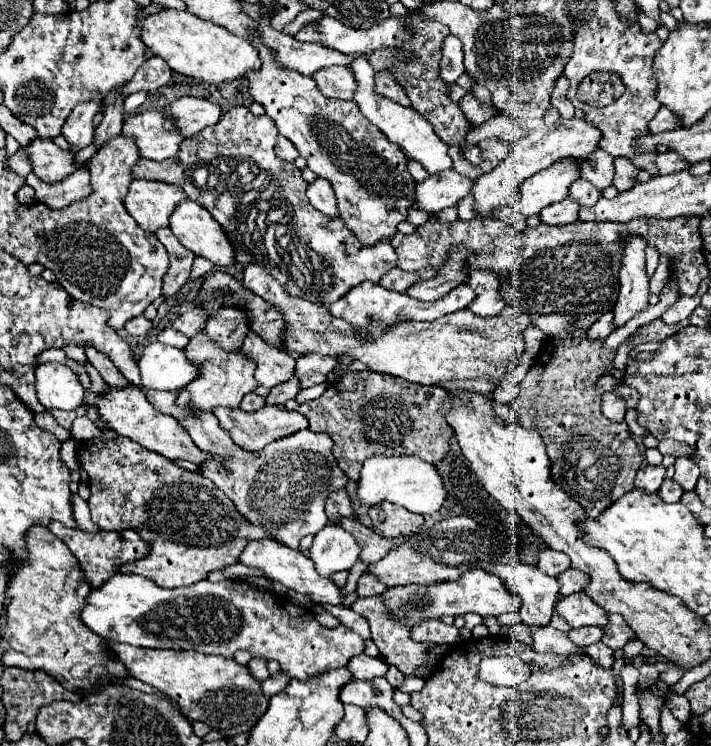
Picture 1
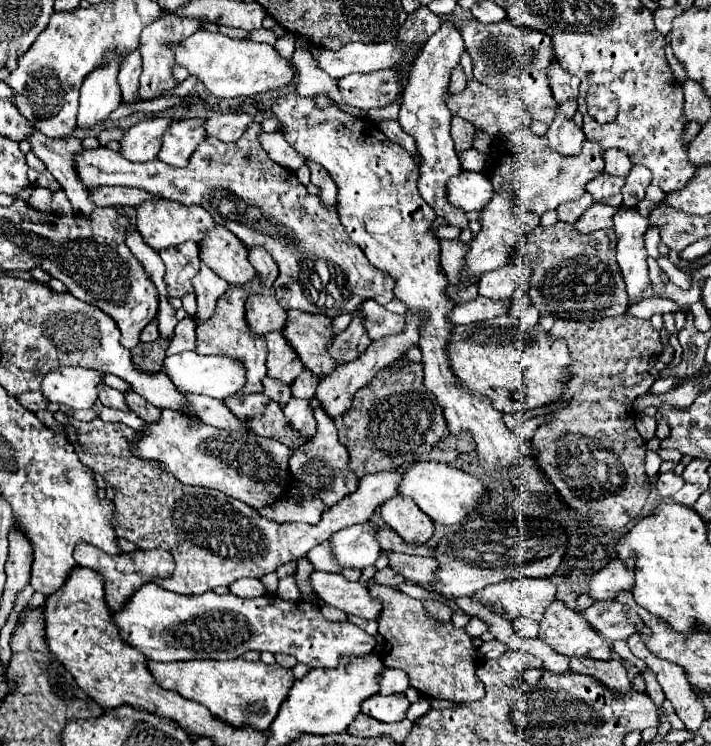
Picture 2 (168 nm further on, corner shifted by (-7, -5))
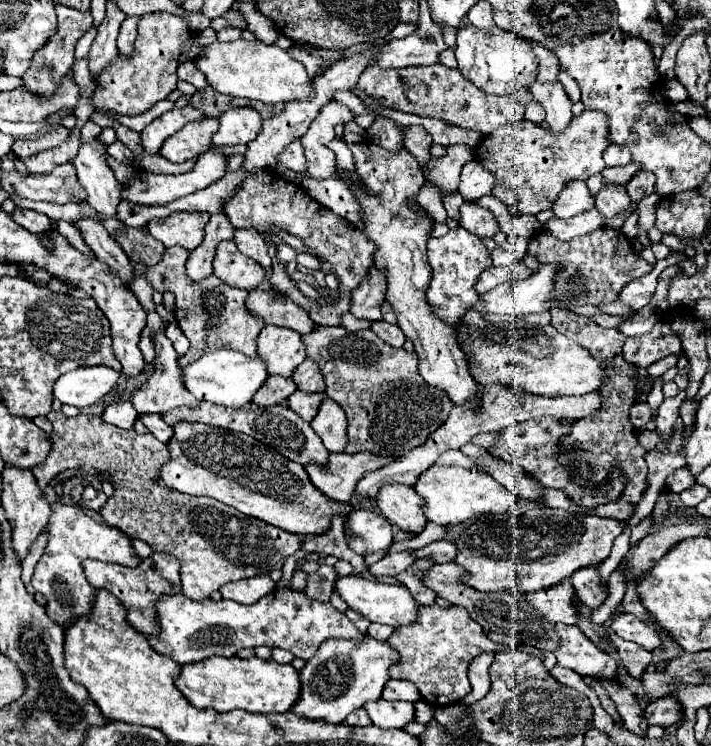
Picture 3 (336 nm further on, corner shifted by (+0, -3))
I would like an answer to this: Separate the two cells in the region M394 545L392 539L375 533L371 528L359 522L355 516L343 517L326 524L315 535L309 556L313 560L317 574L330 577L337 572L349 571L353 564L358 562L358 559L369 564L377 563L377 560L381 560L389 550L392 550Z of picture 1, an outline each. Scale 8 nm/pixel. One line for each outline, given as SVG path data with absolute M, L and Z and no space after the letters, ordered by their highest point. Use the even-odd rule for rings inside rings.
M356 517L338 518L334 523L353 535L360 547L359 560L369 564L377 563L389 550L394 547L394 541L375 533L371 528L364 526Z
M334 522L326 524L315 535L309 556L317 574L330 577L341 571L349 571L358 562L360 547L353 535Z

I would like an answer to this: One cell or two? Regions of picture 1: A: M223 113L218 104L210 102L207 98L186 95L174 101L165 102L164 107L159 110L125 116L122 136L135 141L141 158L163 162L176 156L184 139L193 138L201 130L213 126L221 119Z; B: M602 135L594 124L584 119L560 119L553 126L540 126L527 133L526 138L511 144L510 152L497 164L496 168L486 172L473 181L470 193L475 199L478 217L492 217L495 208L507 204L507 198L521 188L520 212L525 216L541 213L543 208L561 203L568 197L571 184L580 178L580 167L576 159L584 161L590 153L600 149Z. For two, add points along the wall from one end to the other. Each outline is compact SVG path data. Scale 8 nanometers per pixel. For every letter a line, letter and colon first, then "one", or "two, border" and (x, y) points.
A: two, border (160, 109), (175, 126), (183, 139)
B: two, border (575, 159), (570, 156), (553, 162), (530, 175), (522, 183), (521, 187)

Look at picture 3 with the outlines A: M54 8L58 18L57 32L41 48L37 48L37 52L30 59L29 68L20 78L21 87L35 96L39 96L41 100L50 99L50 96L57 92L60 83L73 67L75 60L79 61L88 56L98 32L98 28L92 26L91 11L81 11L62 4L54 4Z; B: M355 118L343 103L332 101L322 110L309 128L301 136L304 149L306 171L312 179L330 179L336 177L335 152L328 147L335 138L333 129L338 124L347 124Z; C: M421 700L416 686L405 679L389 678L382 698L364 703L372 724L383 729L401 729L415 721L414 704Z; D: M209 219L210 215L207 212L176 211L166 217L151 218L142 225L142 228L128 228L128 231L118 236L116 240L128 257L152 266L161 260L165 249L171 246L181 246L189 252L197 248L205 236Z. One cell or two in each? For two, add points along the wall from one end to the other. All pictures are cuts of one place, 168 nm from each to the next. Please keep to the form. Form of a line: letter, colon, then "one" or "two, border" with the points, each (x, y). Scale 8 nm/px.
A: two, border (91, 25), (76, 42), (73, 52), (75, 59)
B: one
C: two, border (382, 698), (386, 700), (409, 700), (413, 704)
D: two, border (141, 230), (152, 235), (166, 247)

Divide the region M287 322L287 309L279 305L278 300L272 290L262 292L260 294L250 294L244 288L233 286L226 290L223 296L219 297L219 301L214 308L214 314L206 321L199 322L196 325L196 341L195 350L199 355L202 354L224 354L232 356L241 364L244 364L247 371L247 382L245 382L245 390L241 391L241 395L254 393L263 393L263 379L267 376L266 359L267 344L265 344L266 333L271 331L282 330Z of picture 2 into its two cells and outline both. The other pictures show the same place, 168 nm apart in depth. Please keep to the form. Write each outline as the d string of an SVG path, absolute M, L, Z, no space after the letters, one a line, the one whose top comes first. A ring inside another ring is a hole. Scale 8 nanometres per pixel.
M237 286L229 288L223 296L219 297L216 308L214 308L214 314L206 321L199 322L195 330L196 353L199 355L224 354L232 356L244 364L247 371L247 382L245 382L245 390L240 392L241 395L263 393L263 379L267 376L265 336L252 333L246 321L245 303L248 297L249 293L244 288Z
M272 290L250 294L245 309L250 330L257 335L266 336L266 333L282 330L286 325L287 309L279 305Z

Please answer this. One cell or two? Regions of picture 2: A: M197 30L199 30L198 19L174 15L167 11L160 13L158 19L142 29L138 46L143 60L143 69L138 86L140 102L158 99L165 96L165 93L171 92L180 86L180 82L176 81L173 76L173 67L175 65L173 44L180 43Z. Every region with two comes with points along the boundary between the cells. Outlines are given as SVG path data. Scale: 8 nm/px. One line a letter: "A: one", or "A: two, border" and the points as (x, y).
A: one

